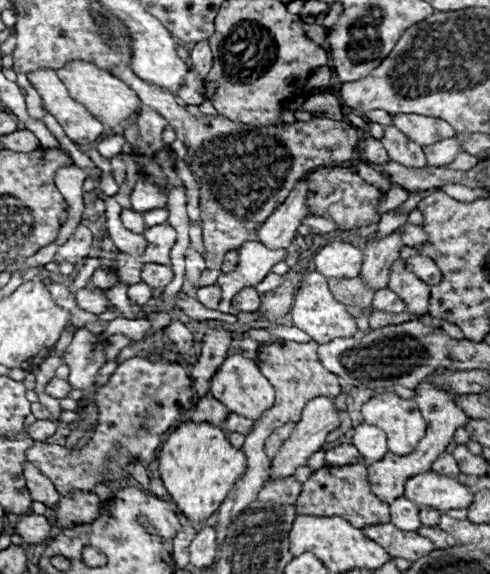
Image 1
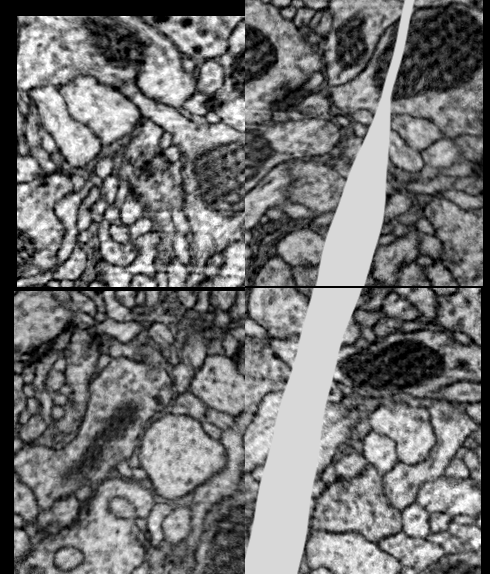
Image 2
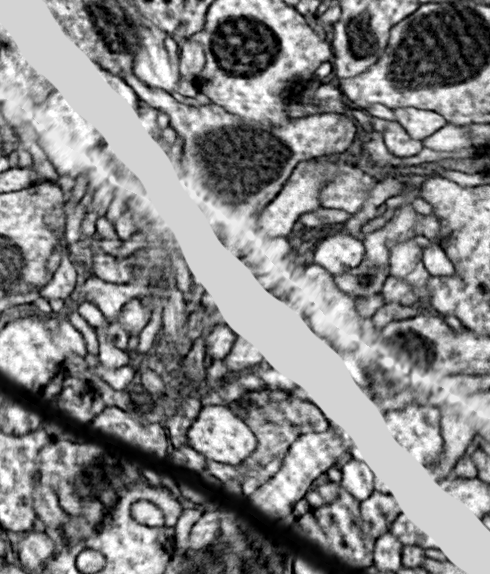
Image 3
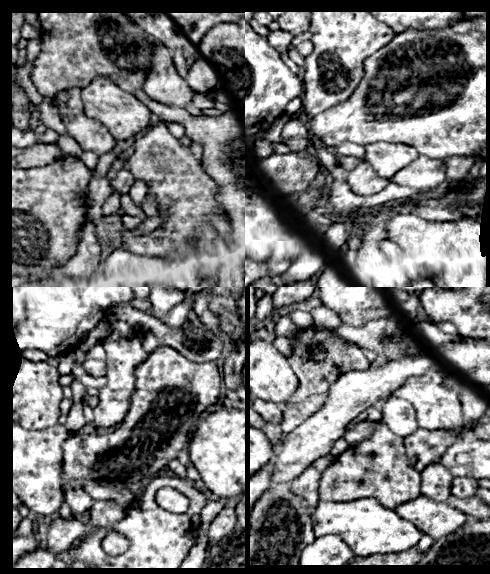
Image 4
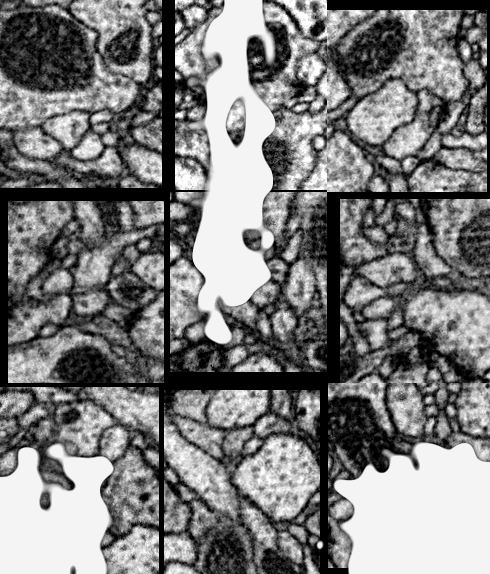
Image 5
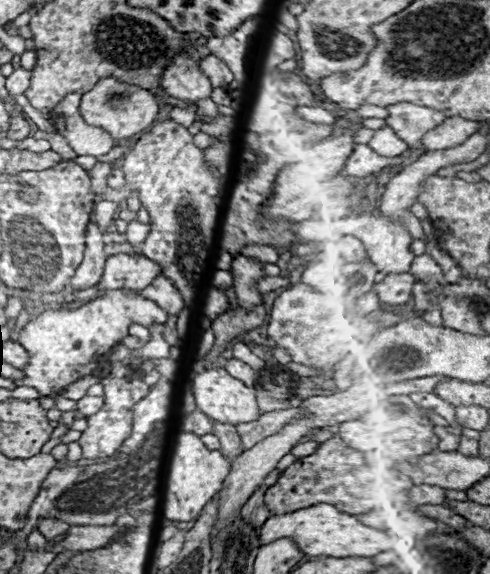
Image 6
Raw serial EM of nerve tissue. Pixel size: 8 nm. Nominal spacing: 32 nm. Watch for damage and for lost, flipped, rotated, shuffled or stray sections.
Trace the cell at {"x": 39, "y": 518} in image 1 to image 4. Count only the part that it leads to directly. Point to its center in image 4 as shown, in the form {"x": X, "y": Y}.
{"x": 63, "y": 532}

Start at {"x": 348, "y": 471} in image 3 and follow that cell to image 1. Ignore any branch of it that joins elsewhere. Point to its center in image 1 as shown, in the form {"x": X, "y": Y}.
{"x": 372, "y": 442}

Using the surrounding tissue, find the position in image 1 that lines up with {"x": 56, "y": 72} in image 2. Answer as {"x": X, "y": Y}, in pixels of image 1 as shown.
{"x": 55, "y": 58}

